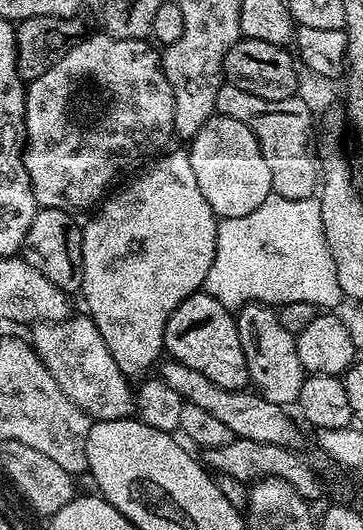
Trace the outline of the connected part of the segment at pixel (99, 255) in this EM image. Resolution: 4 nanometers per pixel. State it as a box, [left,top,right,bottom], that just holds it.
[79,149,217,380]

